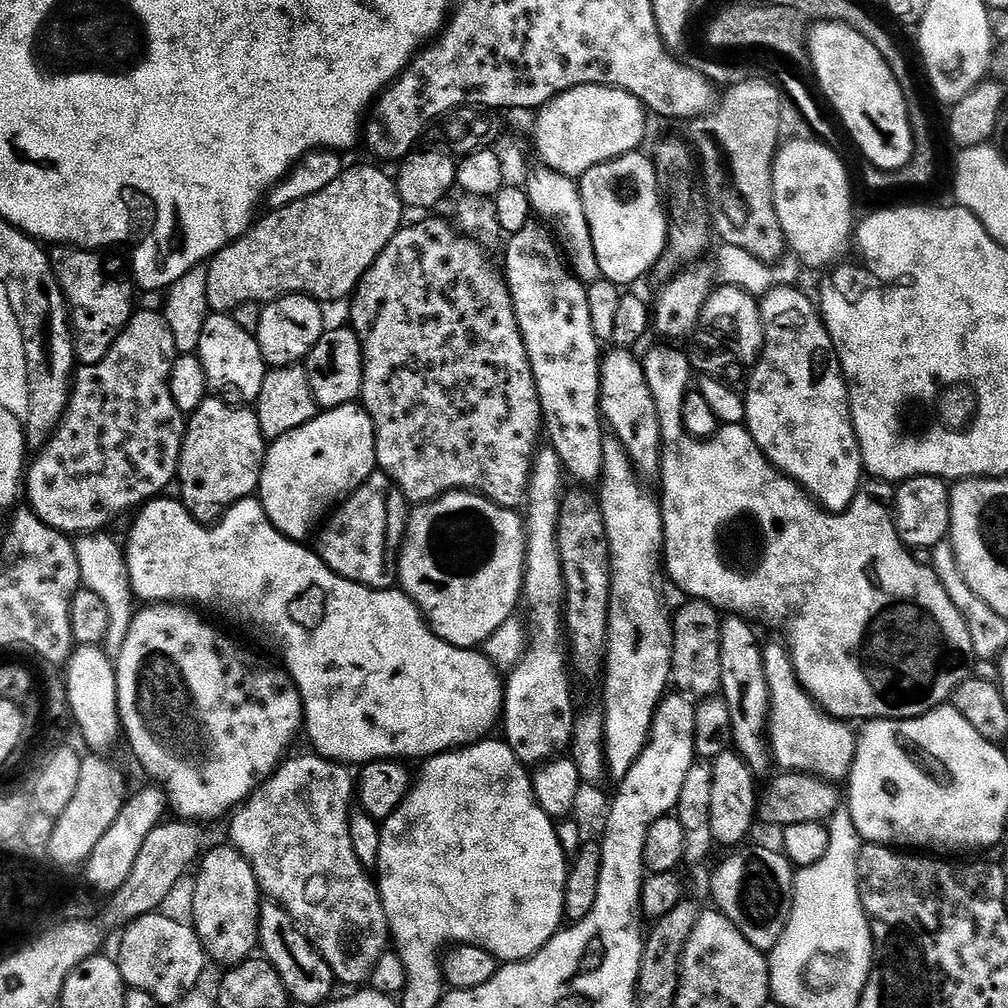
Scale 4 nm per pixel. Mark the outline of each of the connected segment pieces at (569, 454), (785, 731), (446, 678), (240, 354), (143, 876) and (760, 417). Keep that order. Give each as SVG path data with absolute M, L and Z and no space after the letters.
M530 222L526 226L522 226L522 230L511 233L507 237L508 249L504 252L504 264L502 263L502 275L508 282L508 293L512 296L512 309L516 311L516 321L520 327L520 333L524 339L526 346L526 354L528 355L528 365L532 367L532 380L536 384L536 393L540 399L540 411L542 413L542 424L548 428L547 443L558 454L563 471L568 472L576 480L581 480L581 485L588 486L588 483L599 481L604 471L604 441L606 434L602 429L602 417L600 415L600 361L602 359L602 344L597 340L594 334L594 326L590 322L590 304L588 302L588 289L586 285L572 273L568 267L565 257L562 255L561 249L558 247L557 241L554 239L553 233L549 231L543 223Z
M783 643L764 644L764 677L768 683L768 730L767 743L770 756L777 769L784 772L802 772L818 776L831 782L843 781L852 769L856 753L856 737L851 723L838 720L825 712L813 700L800 680L792 665L792 658Z
M153 498L147 501L135 513L135 515L137 514L136 521L133 522L132 529L128 532L126 557L133 596L137 601L148 604L191 602L193 605L201 604L201 606L196 605L201 609L213 608L216 612L229 612L234 619L245 620L246 623L261 628L266 635L273 636L280 643L281 650L284 651L283 667L287 668L288 675L292 677L296 688L300 691L300 697L304 703L306 736L308 732L313 746L316 747L313 749L319 755L347 766L355 766L354 764L365 766L372 761L379 760L399 761L401 758L405 761L416 759L419 761L421 758L439 756L442 752L459 750L465 744L485 739L491 733L488 731L495 724L497 727L504 711L505 686L502 676L496 673L498 671L497 665L483 651L459 648L453 644L448 644L442 638L438 638L429 628L428 621L424 619L424 615L420 613L416 603L404 591L397 590L395 587L368 588L365 584L355 584L349 580L343 580L337 572L331 572L320 561L319 555L311 547L305 546L299 540L292 540L289 536L284 536L279 532L270 522L270 518L259 499L247 498L237 501L236 504L225 508L224 515L211 526L197 520L183 499L164 499Z
M232 314L209 315L202 327L198 355L202 370L206 370L208 387L213 393L224 398L235 398L240 402L254 402L258 394L262 394L262 382L270 370L269 365L264 362L264 355L255 335L249 329L247 332Z
M178 818L174 822L163 821L153 828L140 848L130 876L123 886L107 899L110 923L123 925L137 916L151 915L161 909L159 907L171 894L192 860L194 859L194 862L199 855L200 832L197 828L199 827L195 823Z
M771 288L759 297L758 303L764 327L764 348L760 351L760 359L751 365L748 392L743 393L744 424L754 442L764 451L764 457L779 472L795 480L825 512L845 512L861 491L860 475L865 475L866 469L852 425L848 384L832 351L830 334L820 319L813 297L811 300L796 288Z

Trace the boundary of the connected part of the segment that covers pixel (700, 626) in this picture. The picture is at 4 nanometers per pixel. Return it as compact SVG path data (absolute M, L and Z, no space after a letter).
M705 600L683 601L685 604L670 620L670 643L672 646L671 683L689 698L715 697L720 692L722 652L720 650L721 613Z

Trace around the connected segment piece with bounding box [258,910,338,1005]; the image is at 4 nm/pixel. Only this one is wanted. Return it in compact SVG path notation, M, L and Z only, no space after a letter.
M264 910L260 913L258 948L263 959L271 963L274 970L278 972L289 997L295 1003L297 1000L300 1004L325 1003L324 1005L327 1005L333 999L334 993L332 991L338 988L335 974L330 970L326 958L322 958L322 954L318 954L316 947L297 930L296 923L287 914L276 912Z

